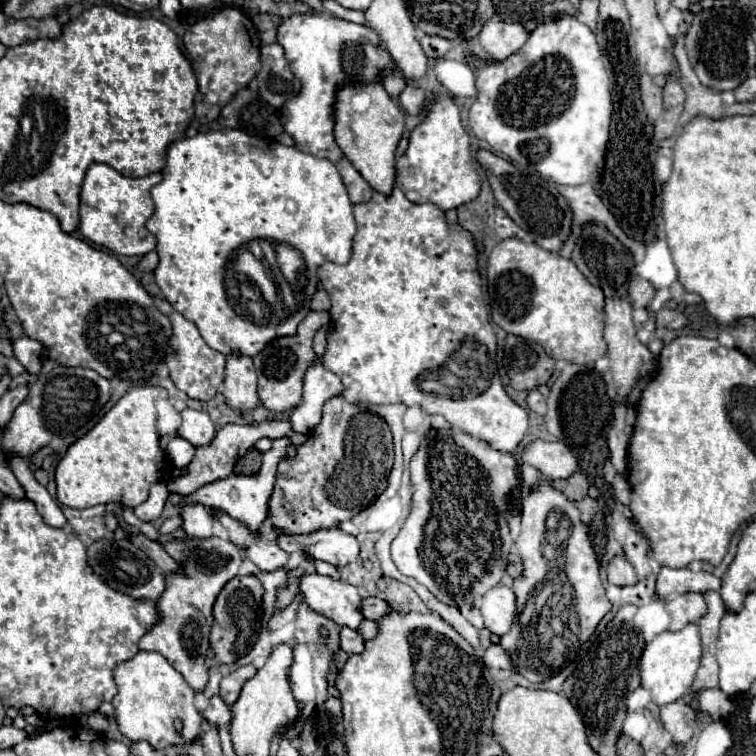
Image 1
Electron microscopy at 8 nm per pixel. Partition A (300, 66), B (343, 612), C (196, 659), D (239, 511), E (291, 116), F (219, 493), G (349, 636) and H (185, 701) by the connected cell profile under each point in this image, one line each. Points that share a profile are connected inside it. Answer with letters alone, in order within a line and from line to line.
A E
B
C
D F
G
H

